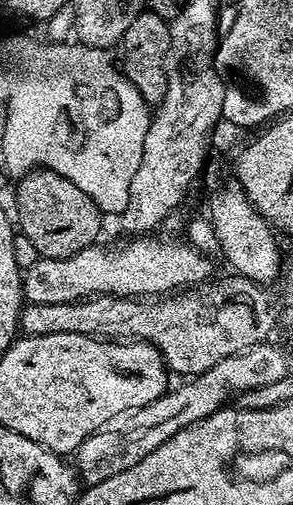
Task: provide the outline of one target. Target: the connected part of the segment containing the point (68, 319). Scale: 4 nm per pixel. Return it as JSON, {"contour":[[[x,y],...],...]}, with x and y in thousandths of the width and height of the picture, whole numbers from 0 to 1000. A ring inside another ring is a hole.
{"contour":[[[788,550],[754,562],[700,558],[666,574],[628,574],[611,582],[573,582],[556,590],[454,590],[389,584],[304,586],[232,602],[78,604],[68,638],[85,665],[140,665],[143,661],[280,661],[331,669],[406,669],[433,677],[454,669],[502,673],[532,683],[532,691],[560,705],[560,719],[577,739],[601,737],[614,749],[683,745],[717,725],[758,717],[758,709],[785,709],[785,701],[812,701],[826,693],[853,693],[853,685],[898,681],[918,671],[928,648],[942,642],[942,626],[928,620],[928,594],[898,578],[891,564],[870,554]]]}

